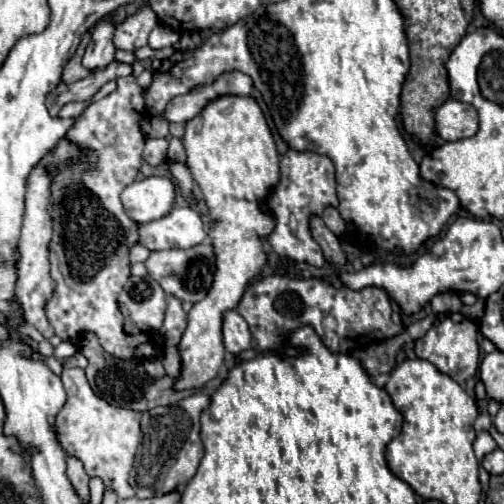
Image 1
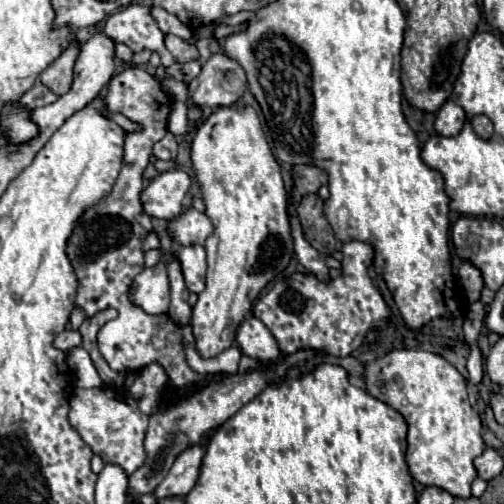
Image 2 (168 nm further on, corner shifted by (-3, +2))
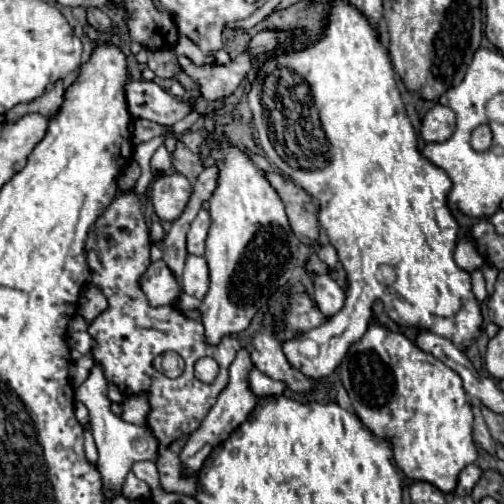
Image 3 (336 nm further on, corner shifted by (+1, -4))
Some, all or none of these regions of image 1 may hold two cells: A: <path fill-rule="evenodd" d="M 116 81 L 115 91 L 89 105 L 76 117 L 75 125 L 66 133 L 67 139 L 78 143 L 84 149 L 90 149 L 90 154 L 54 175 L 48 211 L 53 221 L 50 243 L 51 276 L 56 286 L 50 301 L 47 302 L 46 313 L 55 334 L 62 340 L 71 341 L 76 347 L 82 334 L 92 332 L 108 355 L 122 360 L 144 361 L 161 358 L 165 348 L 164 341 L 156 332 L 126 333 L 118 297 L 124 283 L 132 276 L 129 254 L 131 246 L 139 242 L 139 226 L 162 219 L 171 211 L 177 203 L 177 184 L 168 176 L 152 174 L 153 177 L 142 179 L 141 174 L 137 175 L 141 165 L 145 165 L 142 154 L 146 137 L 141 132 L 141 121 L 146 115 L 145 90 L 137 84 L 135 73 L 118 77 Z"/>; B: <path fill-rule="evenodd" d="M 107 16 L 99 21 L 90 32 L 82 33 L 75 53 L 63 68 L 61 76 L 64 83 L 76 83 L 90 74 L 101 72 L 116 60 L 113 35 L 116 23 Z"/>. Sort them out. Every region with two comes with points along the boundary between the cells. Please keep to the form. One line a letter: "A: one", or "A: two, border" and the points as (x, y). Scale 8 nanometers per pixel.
A: two, border (139, 178), (136, 178), (120, 194), (119, 198), (126, 214), (139, 225)
B: two, border (90, 32), (89, 42), (84, 48), (81, 58), (81, 64), (89, 74)

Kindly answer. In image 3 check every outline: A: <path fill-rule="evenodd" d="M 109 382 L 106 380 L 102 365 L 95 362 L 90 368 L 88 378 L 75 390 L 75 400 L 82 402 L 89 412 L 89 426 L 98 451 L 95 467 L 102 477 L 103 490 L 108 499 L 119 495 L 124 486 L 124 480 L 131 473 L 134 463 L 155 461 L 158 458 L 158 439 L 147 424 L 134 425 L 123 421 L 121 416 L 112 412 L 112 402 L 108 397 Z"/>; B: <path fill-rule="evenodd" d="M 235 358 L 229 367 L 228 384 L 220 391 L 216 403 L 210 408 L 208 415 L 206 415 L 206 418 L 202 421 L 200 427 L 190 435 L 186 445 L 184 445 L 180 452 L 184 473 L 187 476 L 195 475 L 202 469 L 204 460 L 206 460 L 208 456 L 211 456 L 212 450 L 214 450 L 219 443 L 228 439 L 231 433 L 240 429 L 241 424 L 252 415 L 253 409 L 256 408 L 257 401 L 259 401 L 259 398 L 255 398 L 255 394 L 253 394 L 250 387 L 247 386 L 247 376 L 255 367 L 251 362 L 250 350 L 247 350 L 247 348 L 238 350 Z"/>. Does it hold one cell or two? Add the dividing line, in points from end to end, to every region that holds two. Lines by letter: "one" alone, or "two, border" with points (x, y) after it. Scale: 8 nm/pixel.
A: one
B: one

